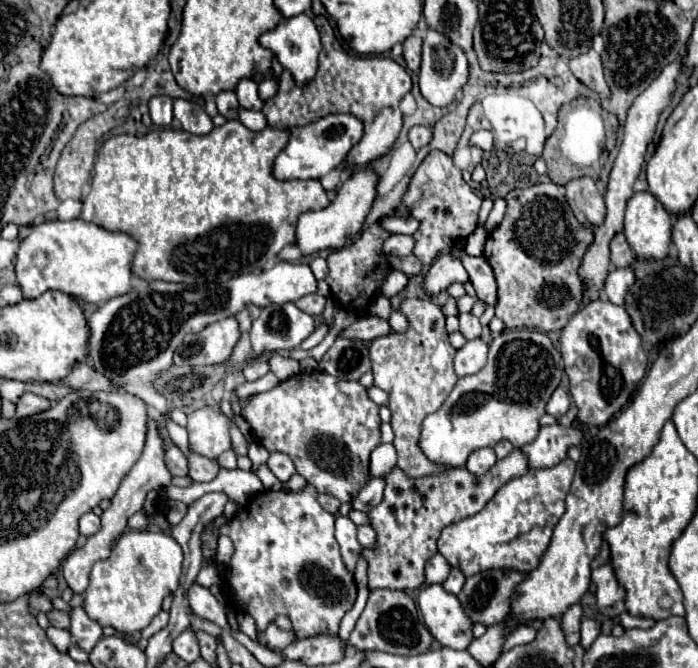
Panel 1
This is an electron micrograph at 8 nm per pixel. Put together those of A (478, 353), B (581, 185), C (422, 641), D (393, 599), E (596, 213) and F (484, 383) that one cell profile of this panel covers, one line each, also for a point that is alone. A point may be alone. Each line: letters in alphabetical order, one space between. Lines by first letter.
A
B E
C D
F

